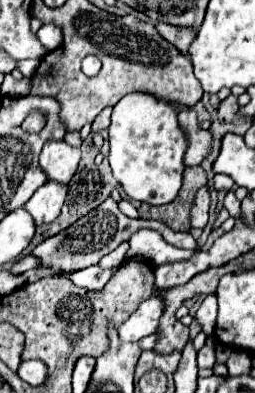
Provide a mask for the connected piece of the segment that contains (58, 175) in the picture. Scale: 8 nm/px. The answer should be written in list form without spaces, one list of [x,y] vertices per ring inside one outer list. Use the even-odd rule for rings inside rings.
[[[47,141],[39,155],[39,165],[49,181],[59,185],[69,185],[77,171],[81,151],[69,147],[65,141]]]

